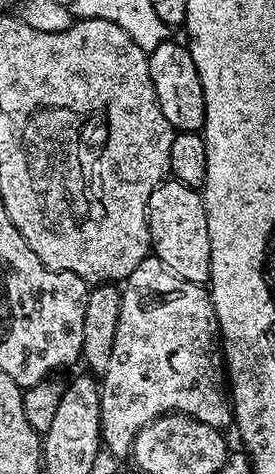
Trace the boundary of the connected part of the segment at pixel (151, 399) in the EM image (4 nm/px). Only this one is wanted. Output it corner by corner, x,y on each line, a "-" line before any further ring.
148,256
128,275
121,286
122,298
120,299
120,315
122,318
116,323
116,340
112,343
112,359
108,359
108,371
101,374
100,392
102,395
102,445
114,457
131,456
134,448
134,441
138,437
139,431
148,423
152,423
157,417
162,417
166,413
183,413
186,417
196,419
200,423
208,423
214,429
225,430
226,424
229,426
232,421
232,402
228,392
228,378
224,368
224,358
222,355
222,343
218,335
218,320
216,311
210,302
209,292
203,286
196,283
188,283
188,279
180,279
156,256

